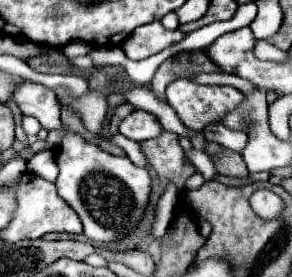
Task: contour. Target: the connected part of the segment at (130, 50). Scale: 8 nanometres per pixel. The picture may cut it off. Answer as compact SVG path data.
M154 20L152 24L144 24L138 26L122 44L122 50L128 58L132 60L142 60L148 58L152 54L158 54L178 42L182 42L182 38L186 38L184 32L180 30L166 30L160 20Z

